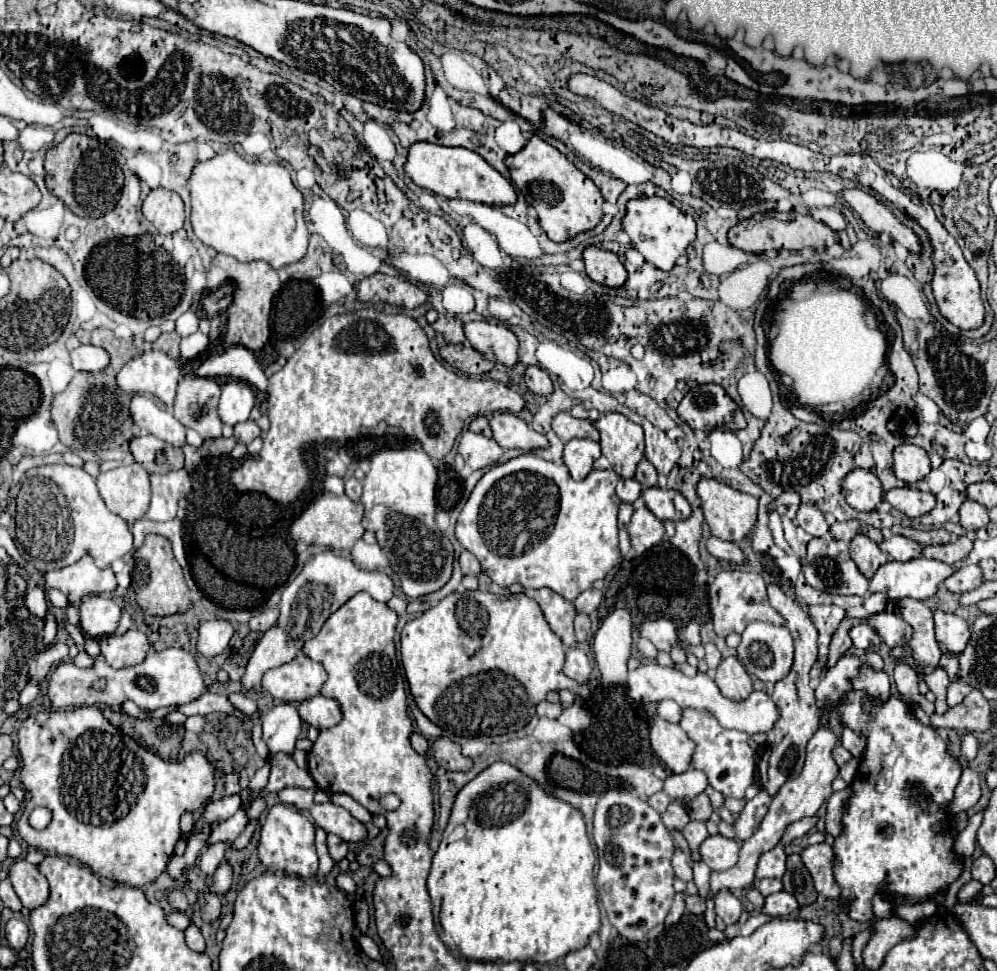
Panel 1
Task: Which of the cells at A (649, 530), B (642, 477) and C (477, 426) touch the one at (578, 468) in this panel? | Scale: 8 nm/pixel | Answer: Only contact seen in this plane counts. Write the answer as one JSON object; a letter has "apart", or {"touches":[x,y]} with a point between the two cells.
{"A":"apart","B":"apart","C":"apart"}

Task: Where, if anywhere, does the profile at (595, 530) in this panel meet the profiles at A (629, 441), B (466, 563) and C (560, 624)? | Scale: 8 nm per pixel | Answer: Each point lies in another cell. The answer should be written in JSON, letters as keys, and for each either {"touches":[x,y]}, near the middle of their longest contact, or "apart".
{"A":{"touches":[608,469]},"B":{"touches":[474,557]},"C":{"touches":[538,588]}}

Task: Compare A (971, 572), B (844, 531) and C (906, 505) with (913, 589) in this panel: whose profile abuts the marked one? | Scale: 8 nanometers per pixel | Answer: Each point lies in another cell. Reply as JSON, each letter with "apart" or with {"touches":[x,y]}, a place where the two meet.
{"A":{"touches":[948,576]},"B":"apart","C":"apart"}

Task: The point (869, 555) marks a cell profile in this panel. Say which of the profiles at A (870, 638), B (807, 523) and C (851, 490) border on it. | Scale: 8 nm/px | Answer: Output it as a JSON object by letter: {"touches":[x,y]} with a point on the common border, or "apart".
{"A":"apart","B":"apart","C":"apart"}

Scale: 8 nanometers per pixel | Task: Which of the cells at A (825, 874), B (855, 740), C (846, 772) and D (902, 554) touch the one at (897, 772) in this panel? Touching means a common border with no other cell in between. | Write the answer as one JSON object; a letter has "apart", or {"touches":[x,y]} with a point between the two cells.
{"A":{"touches":[833,873]},"B":{"touches":[861,736]},"C":{"touches":[856,772]},"D":"apart"}

